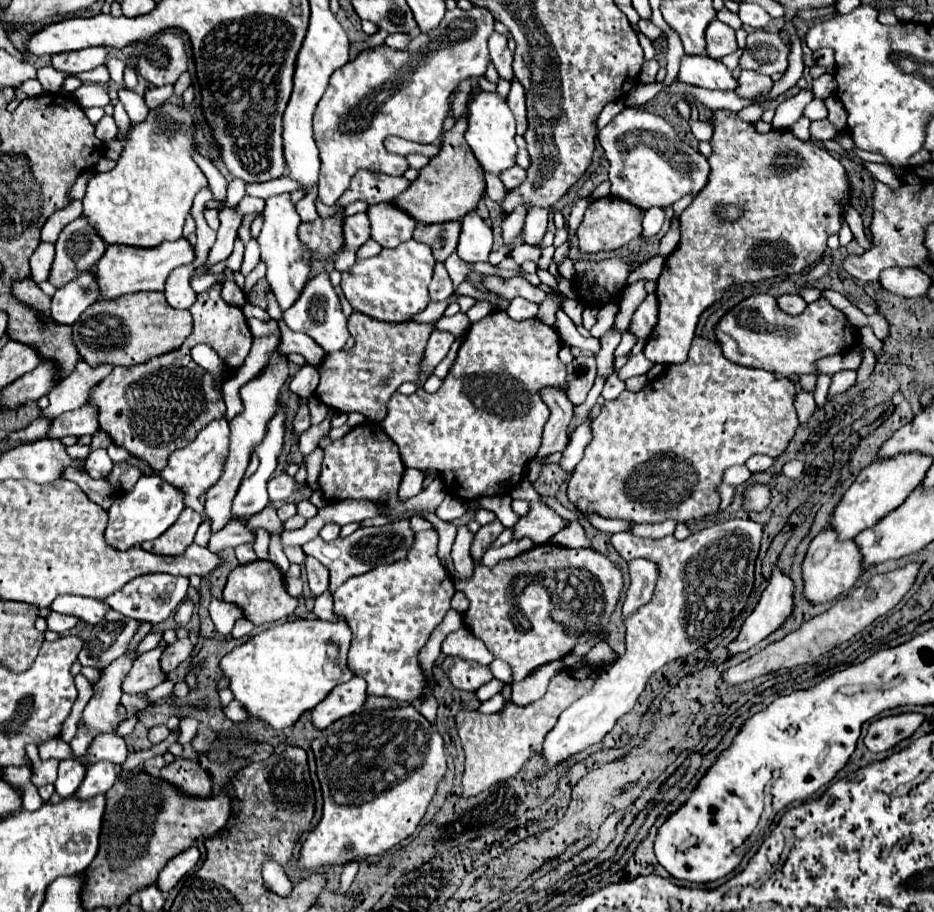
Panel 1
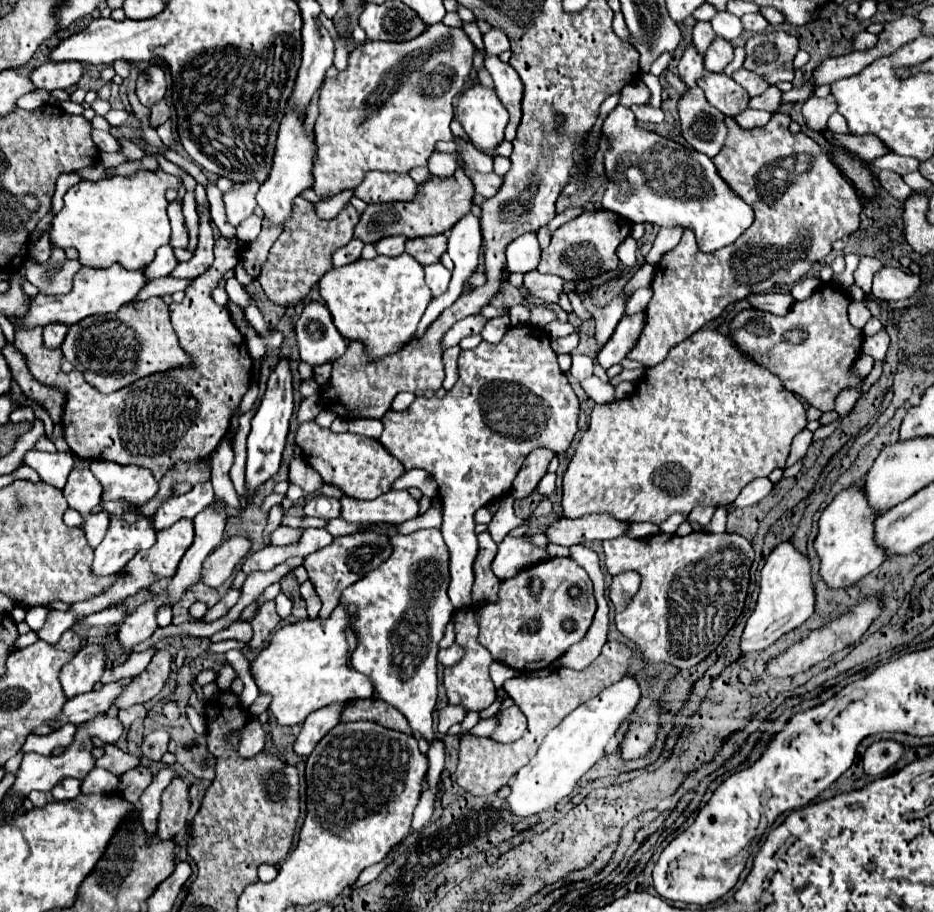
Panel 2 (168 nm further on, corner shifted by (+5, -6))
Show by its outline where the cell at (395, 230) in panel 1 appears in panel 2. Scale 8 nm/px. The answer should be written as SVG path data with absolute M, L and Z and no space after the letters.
M395 235L395 237L387 237L375 243L375 249L379 255L387 255L387 257L397 257L405 251L405 237Z

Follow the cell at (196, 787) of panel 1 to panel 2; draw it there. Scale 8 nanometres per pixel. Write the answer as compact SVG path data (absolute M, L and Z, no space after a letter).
M175 777L171 785L163 791L161 797L161 815L159 815L159 829L157 837L163 841L173 839L179 831L187 831L187 813L189 813L189 785Z

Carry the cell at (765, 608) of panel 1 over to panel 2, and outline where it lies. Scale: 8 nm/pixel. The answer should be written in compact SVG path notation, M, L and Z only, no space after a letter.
M791 541L779 543L767 557L765 567L761 569L761 591L753 615L747 619L741 651L759 651L775 643L785 633L803 625L815 611L815 589L811 581L811 563Z

